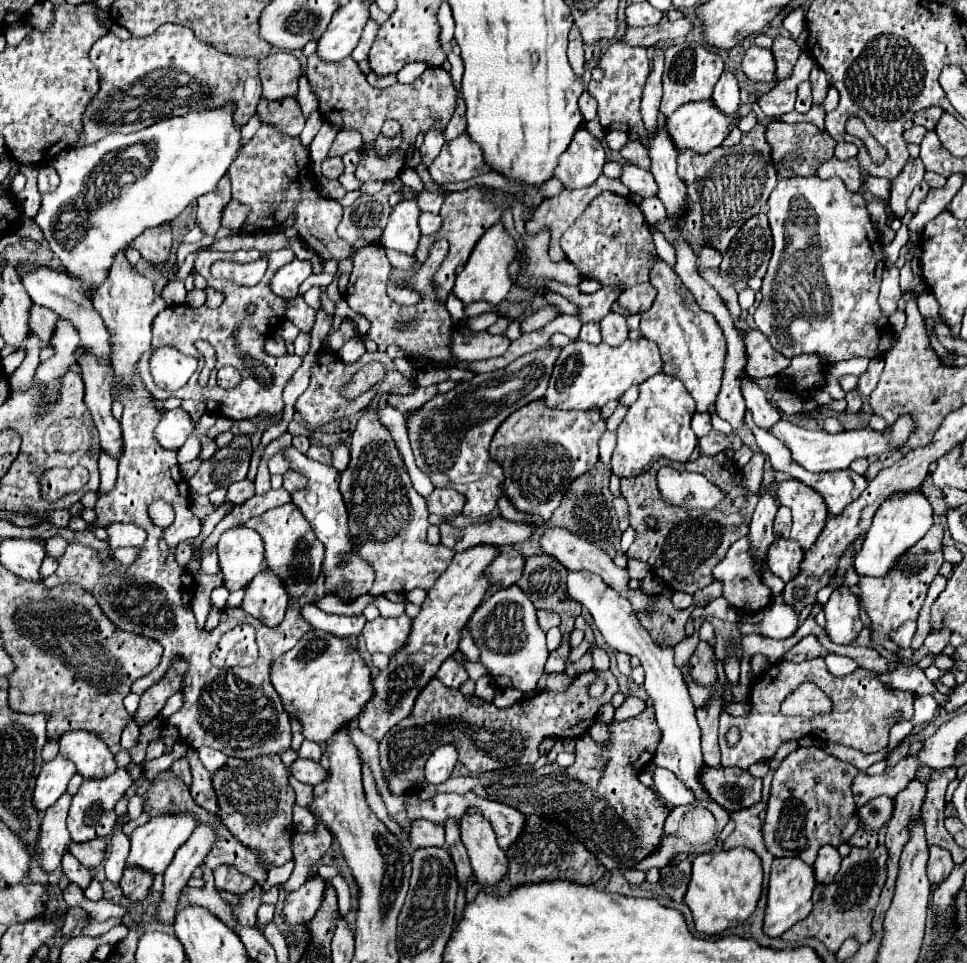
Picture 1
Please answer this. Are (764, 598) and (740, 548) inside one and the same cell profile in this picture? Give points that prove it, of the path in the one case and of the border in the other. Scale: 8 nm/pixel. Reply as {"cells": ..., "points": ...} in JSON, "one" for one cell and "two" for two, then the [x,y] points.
{"cells":"one","points":[[755,583],[732,556]]}

